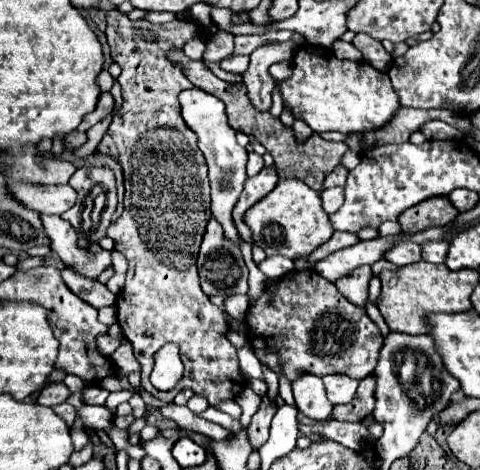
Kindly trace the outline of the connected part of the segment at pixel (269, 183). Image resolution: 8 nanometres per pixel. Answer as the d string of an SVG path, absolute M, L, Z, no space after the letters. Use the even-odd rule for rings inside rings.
M264 167L256 177L246 179L244 191L242 191L238 203L234 205L232 215L234 215L234 221L238 225L238 231L240 231L242 239L246 239L248 243L252 241L252 237L250 237L250 229L246 225L242 225L244 223L242 217L254 203L258 203L262 197L266 197L276 187L276 183L278 183L278 177L274 175L274 167Z

